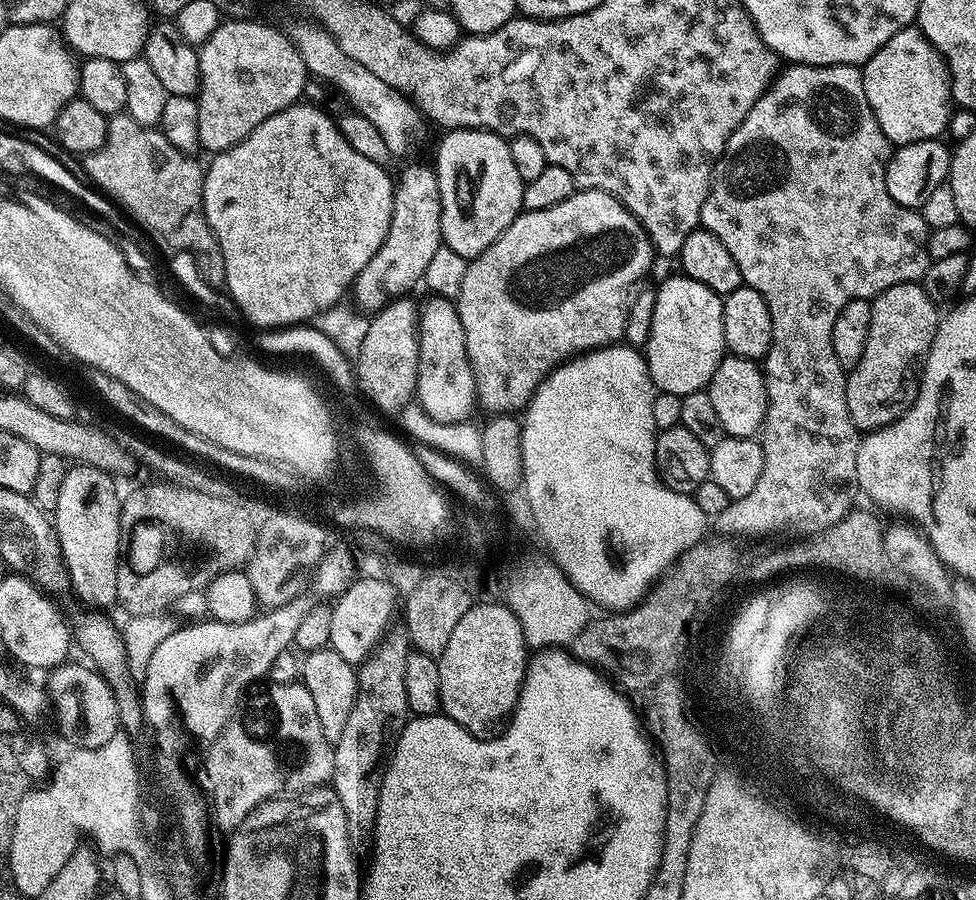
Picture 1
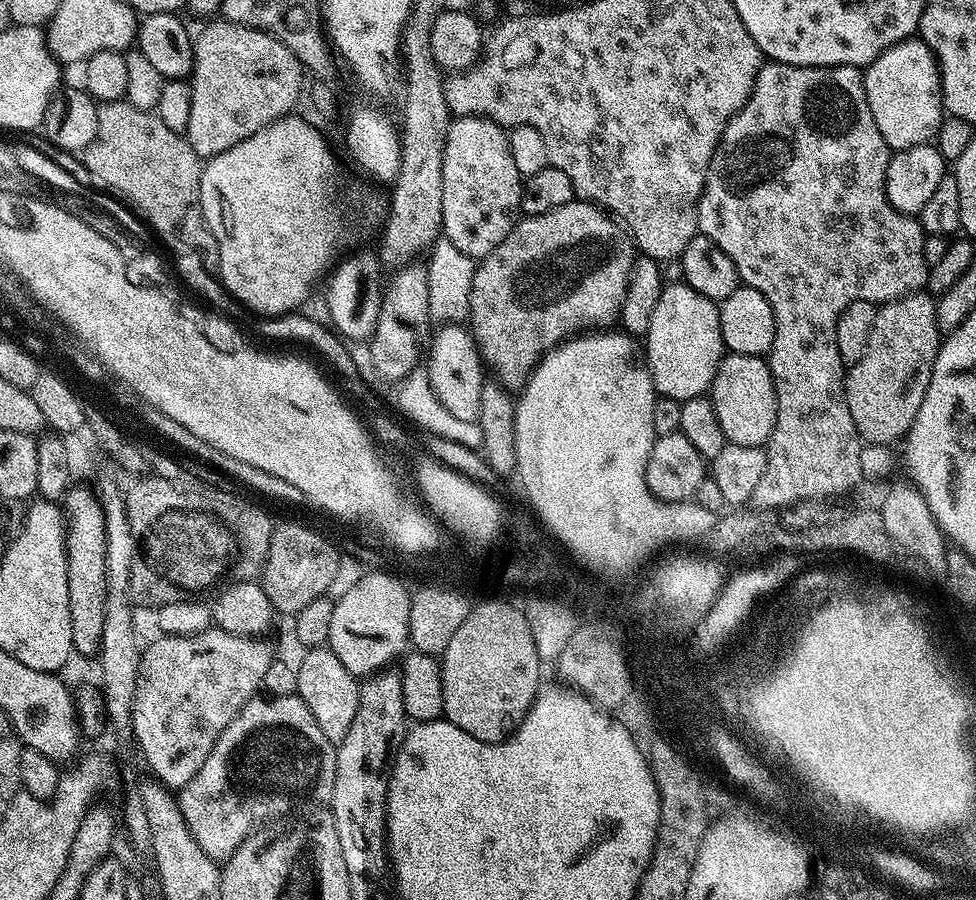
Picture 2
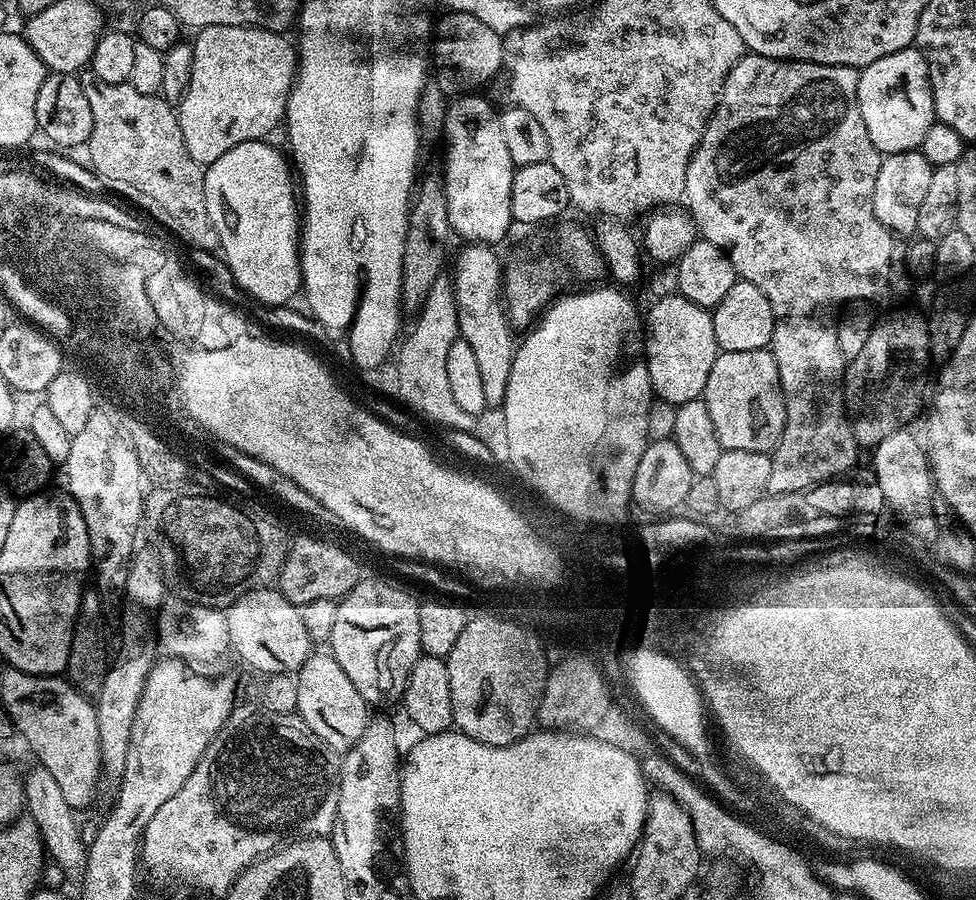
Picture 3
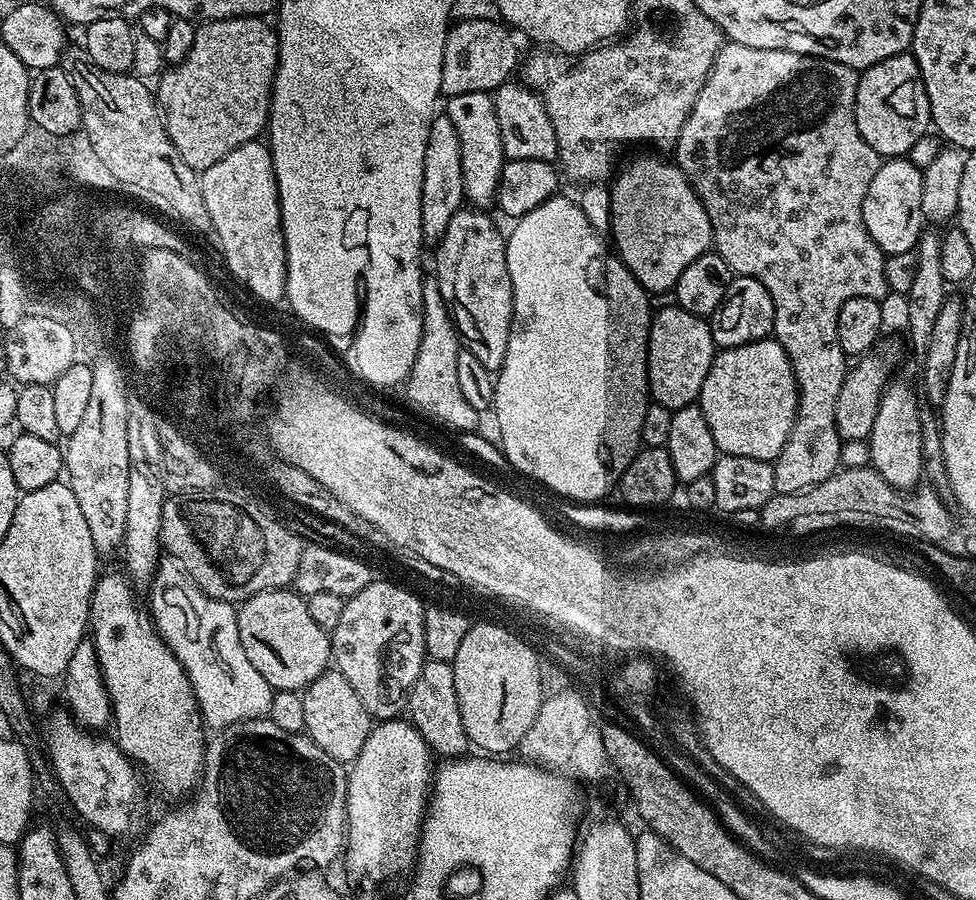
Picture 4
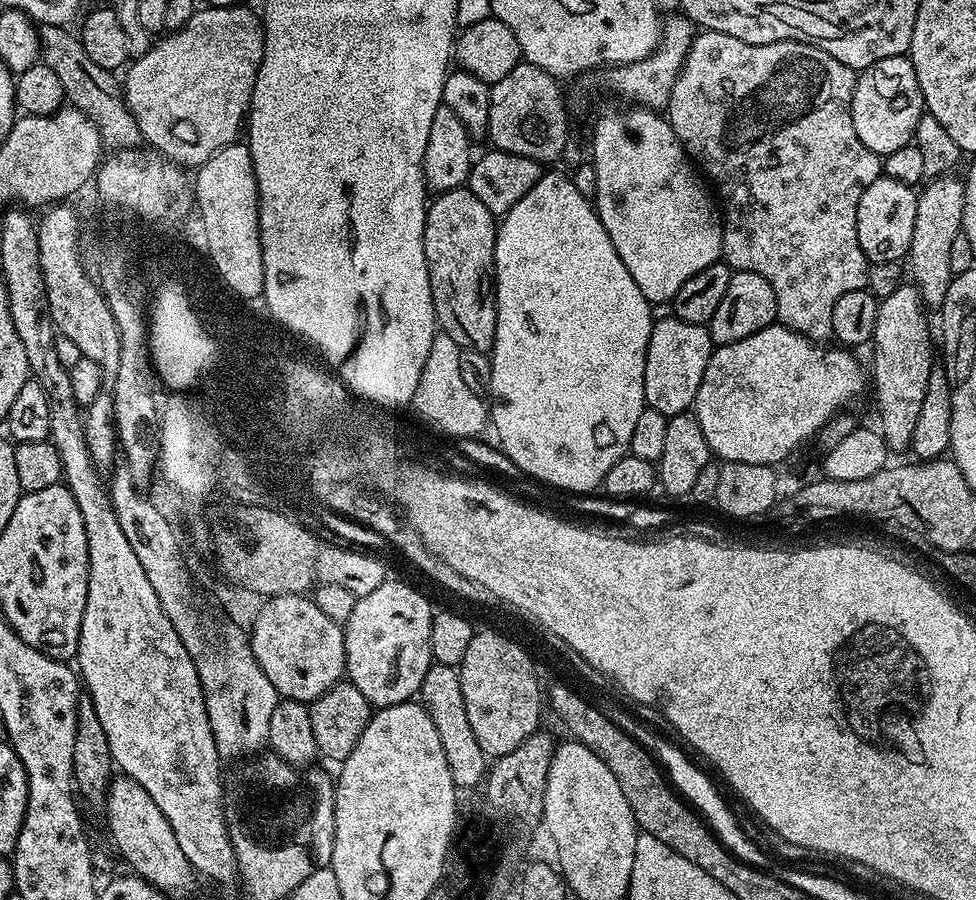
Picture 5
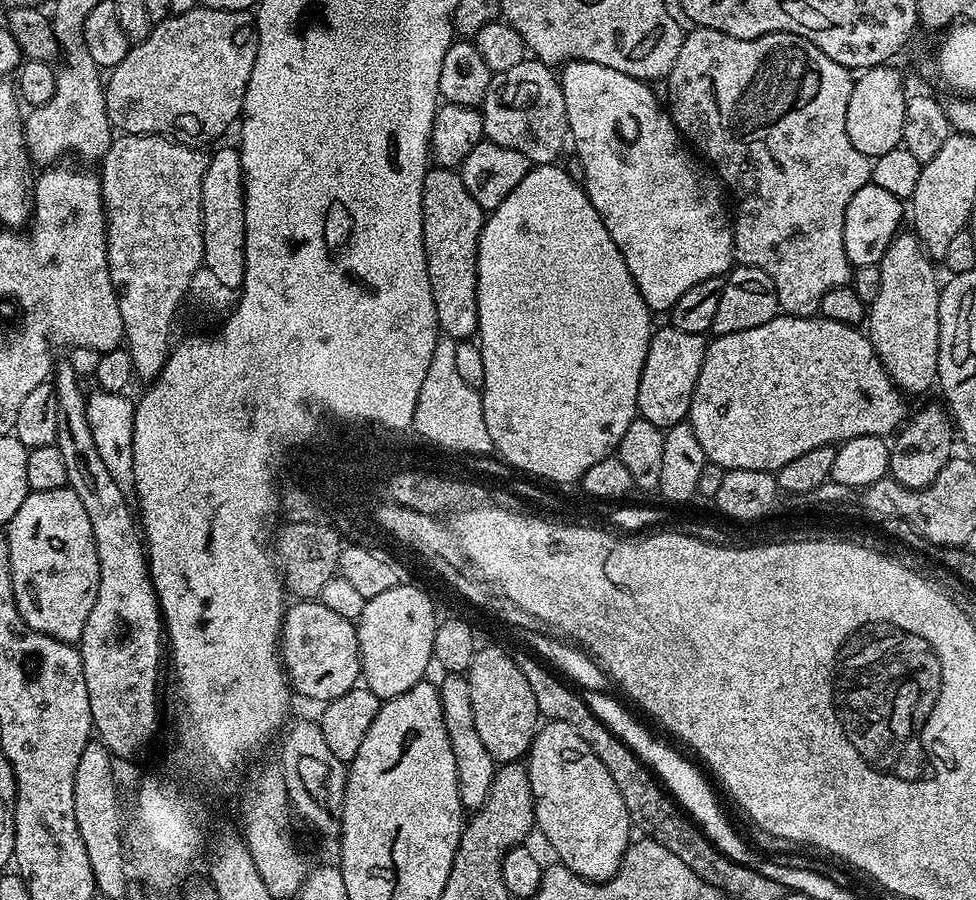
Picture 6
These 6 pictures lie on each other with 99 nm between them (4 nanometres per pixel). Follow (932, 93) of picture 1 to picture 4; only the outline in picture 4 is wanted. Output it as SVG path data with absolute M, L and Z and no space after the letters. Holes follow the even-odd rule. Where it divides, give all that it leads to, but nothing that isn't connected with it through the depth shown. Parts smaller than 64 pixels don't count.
M900 52L863 69L856 86L856 121L862 138L881 158L907 157L910 146L926 135L930 128L928 99L912 55Z

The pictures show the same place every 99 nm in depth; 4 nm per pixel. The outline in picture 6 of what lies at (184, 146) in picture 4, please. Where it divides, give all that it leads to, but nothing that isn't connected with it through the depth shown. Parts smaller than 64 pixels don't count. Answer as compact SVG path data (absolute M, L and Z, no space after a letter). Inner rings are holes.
M198 6L159 21L152 33L142 43L132 44L126 58L107 73L104 97L113 129L129 136L166 136L179 144L208 146L204 144L218 139L241 119L246 86L257 54L256 21L251 11Z

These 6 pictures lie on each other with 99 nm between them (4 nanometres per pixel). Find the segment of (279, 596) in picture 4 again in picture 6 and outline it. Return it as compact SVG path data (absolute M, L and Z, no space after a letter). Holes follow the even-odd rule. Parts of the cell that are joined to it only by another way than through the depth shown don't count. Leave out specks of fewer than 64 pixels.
M301 599L289 607L280 627L280 658L288 674L291 691L308 700L327 702L342 698L361 683L360 647L355 623L334 614L319 599Z

